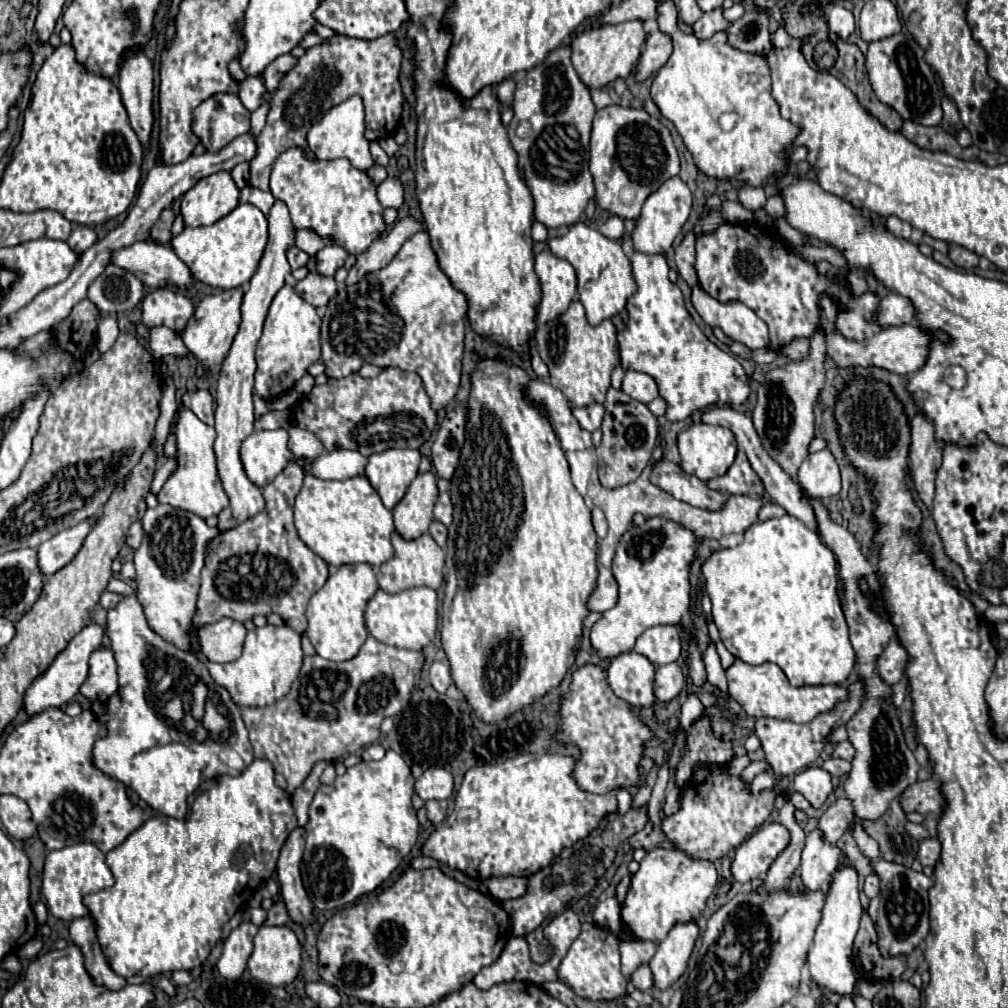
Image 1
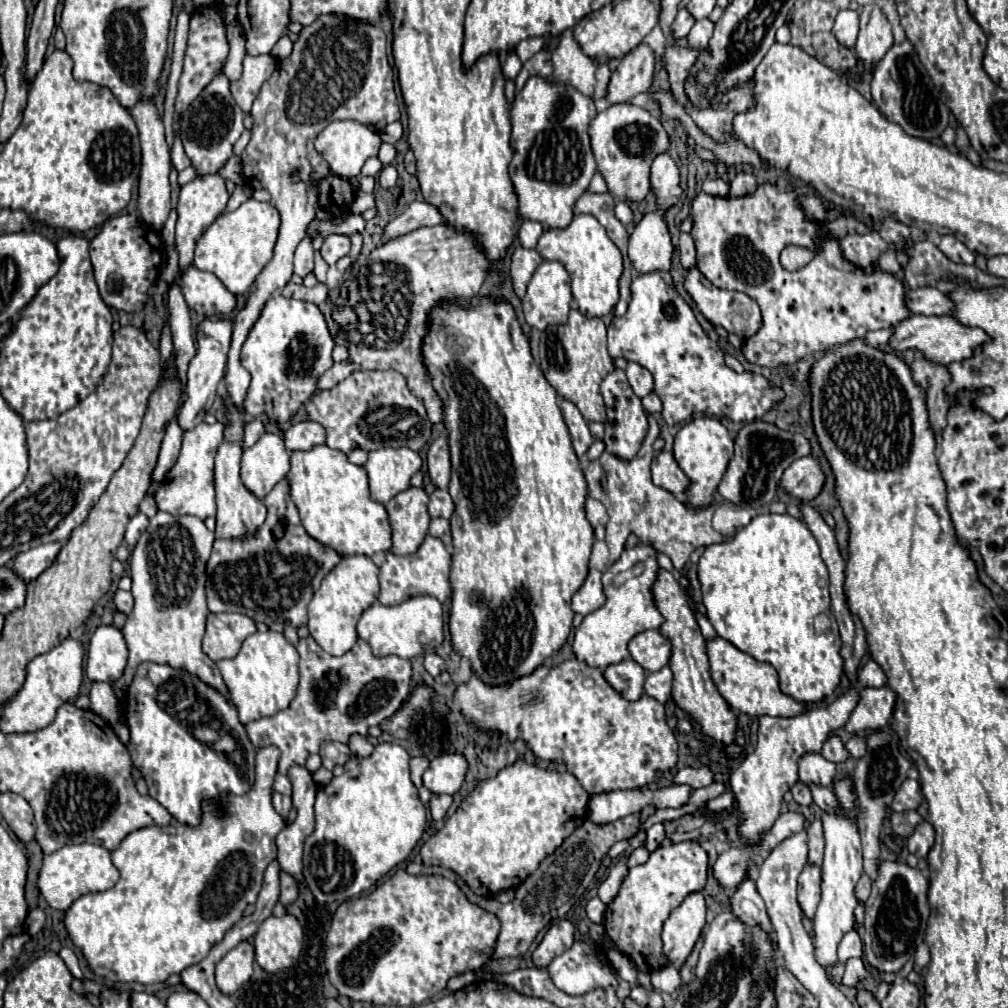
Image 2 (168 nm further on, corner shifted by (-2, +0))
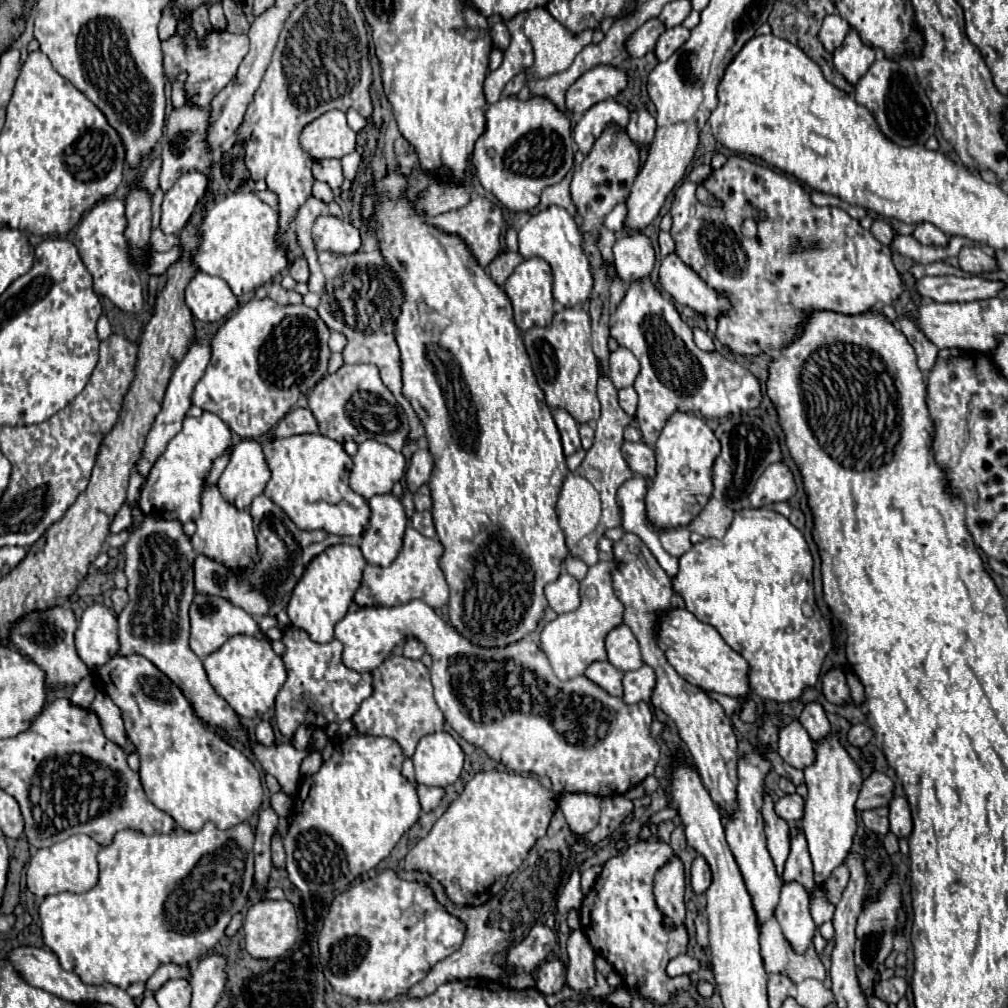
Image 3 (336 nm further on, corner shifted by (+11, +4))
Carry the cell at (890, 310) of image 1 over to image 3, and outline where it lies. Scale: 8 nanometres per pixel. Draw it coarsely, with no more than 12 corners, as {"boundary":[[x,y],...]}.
{"boundary":[[983,276],[921,278],[921,298],[971,302],[999,296],[1001,280]]}

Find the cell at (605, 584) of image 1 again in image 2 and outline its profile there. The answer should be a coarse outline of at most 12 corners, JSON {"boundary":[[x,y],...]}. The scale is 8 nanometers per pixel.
{"boundary":[[590,570],[572,598],[572,610],[586,616],[604,604],[600,570]]}

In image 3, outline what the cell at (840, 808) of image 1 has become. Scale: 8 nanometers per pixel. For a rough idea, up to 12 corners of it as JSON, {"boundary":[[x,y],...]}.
{"boundary":[[803,832],[791,840],[783,882],[799,882],[811,898],[815,880]]}

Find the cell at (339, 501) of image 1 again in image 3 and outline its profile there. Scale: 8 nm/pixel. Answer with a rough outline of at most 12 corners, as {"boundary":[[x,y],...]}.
{"boundary":[[323,434],[263,446],[265,496],[301,530],[361,536],[369,504]]}

